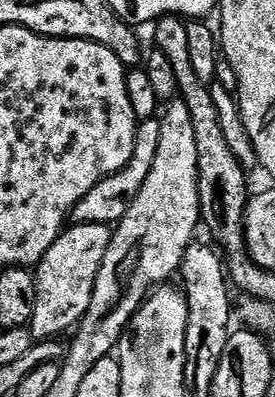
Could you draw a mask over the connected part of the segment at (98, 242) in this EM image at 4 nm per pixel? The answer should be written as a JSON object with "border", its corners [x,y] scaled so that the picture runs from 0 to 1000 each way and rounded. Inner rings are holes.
{"border":[[[258,564],[215,592],[215,602],[178,625],[178,635],[164,635],[164,645],[120,680],[127,695],[127,773],[105,814],[105,841],[116,854],[200,856],[229,846],[215,841],[236,839],[233,844],[240,844],[247,834],[284,821],[324,776],[338,715],[353,705],[367,655],[396,625],[407,587],[407,572],[371,569],[367,564],[295,564],[291,569]]]}

